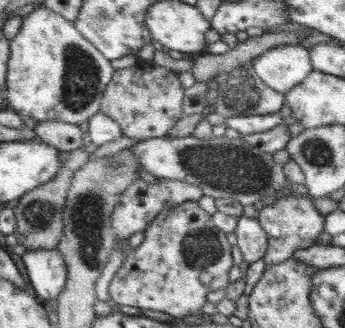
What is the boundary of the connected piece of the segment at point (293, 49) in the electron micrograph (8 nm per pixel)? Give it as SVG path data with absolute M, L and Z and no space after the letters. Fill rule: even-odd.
M280 44L252 61L256 75L268 87L285 94L313 70L309 50L302 45Z

